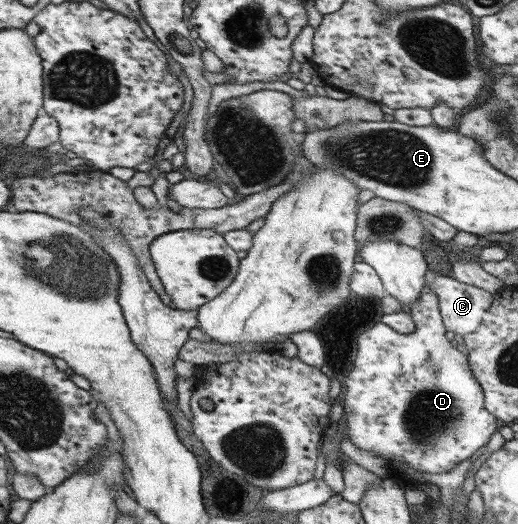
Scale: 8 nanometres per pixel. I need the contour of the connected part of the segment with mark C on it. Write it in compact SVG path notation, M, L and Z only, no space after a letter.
M430 275L427 286L439 299L439 310L442 311L446 330L460 335L462 339L467 334L483 330L483 314L487 314L493 301L491 293L459 282L450 275Z

